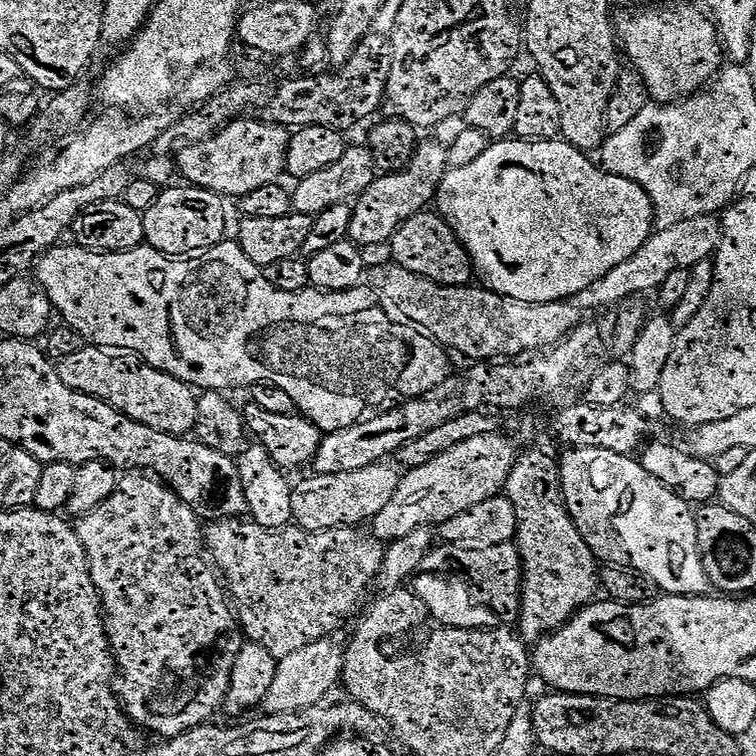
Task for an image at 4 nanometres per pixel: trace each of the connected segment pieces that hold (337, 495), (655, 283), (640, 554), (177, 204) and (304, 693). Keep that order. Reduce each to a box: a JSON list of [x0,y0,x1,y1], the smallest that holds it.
[[291,462,400,532],[574,215,722,312],[559,448,709,596],[143,186,226,258],[264,634,346,715]]

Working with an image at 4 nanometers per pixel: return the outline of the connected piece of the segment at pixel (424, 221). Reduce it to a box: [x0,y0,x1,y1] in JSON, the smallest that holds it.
[391,210,473,288]

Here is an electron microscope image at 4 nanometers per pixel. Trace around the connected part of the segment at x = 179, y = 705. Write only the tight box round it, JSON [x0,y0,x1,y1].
[78,474,246,738]

